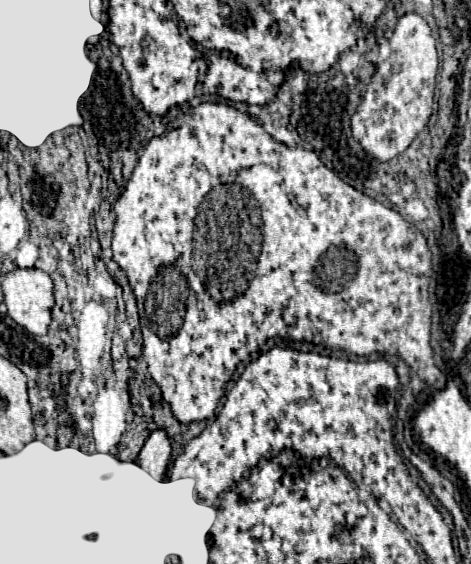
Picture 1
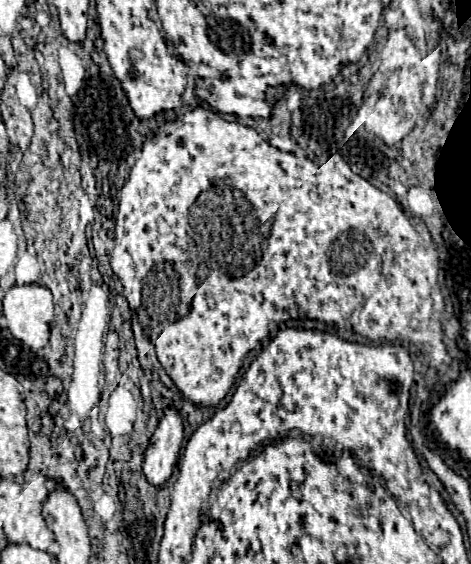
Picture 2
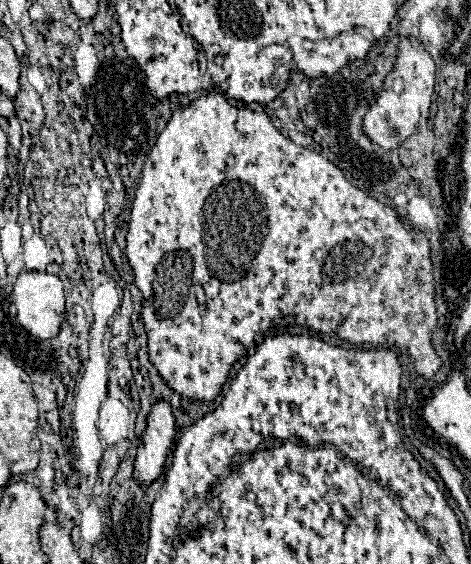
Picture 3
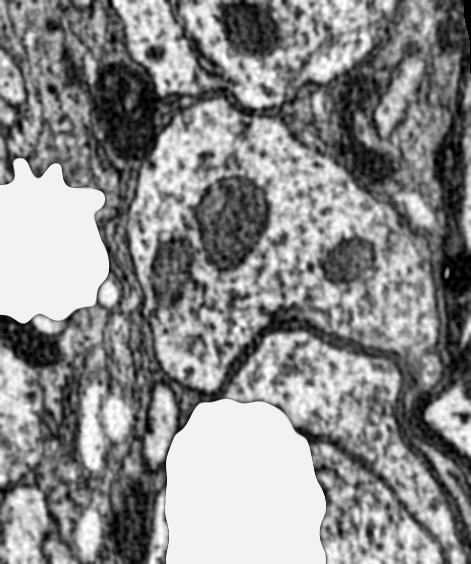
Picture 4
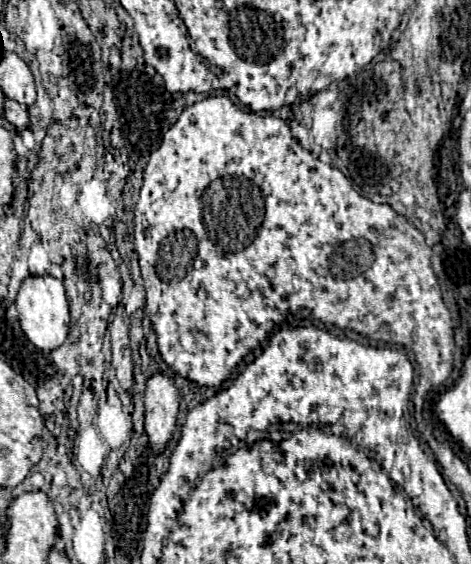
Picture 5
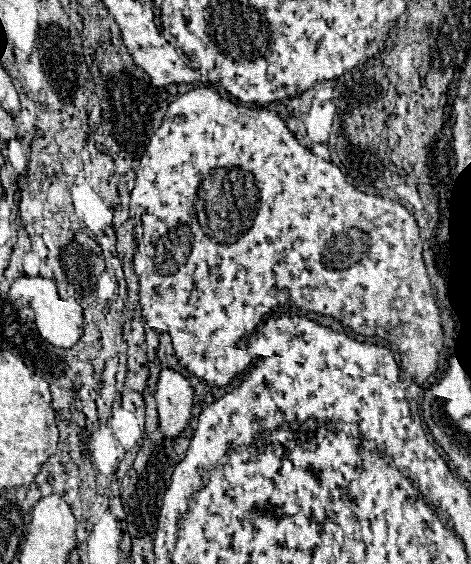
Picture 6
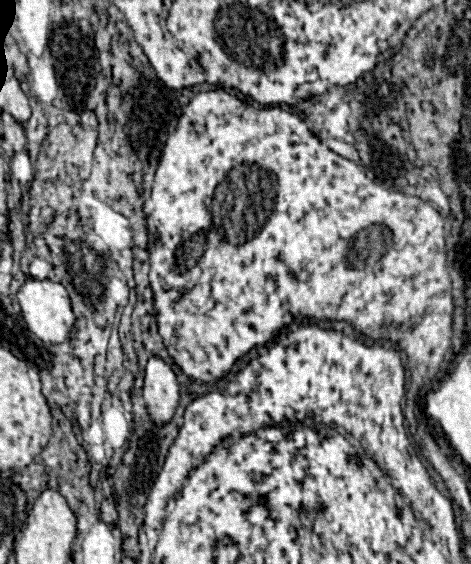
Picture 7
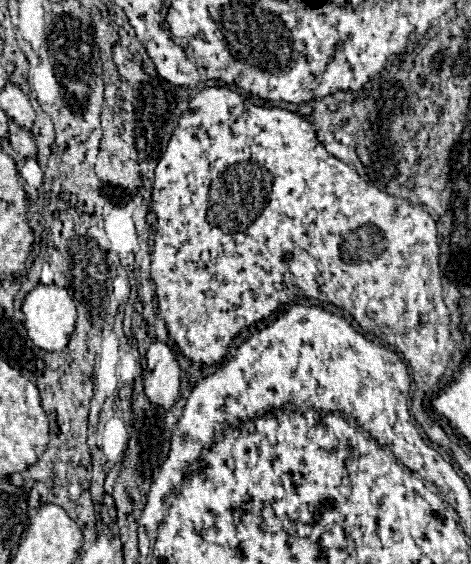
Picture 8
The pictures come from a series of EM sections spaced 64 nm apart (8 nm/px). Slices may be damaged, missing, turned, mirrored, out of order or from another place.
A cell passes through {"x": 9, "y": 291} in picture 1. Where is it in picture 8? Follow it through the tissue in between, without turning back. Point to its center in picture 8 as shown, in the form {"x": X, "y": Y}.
{"x": 50, "y": 316}

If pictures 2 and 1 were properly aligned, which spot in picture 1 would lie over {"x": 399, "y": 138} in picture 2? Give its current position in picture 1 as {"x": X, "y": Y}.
{"x": 395, "y": 147}

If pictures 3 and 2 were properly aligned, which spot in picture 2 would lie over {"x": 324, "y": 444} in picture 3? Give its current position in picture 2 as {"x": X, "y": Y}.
{"x": 334, "y": 433}

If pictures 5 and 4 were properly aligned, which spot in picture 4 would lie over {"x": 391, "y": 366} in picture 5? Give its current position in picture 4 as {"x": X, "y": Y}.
{"x": 381, "y": 371}

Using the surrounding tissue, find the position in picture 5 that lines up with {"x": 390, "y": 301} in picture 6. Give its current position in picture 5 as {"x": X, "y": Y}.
{"x": 402, "y": 304}

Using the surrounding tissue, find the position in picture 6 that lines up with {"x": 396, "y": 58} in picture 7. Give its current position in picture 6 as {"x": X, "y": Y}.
{"x": 386, "y": 56}

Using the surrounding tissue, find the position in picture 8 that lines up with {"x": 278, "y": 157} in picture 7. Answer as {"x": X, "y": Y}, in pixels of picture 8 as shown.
{"x": 272, "y": 159}

